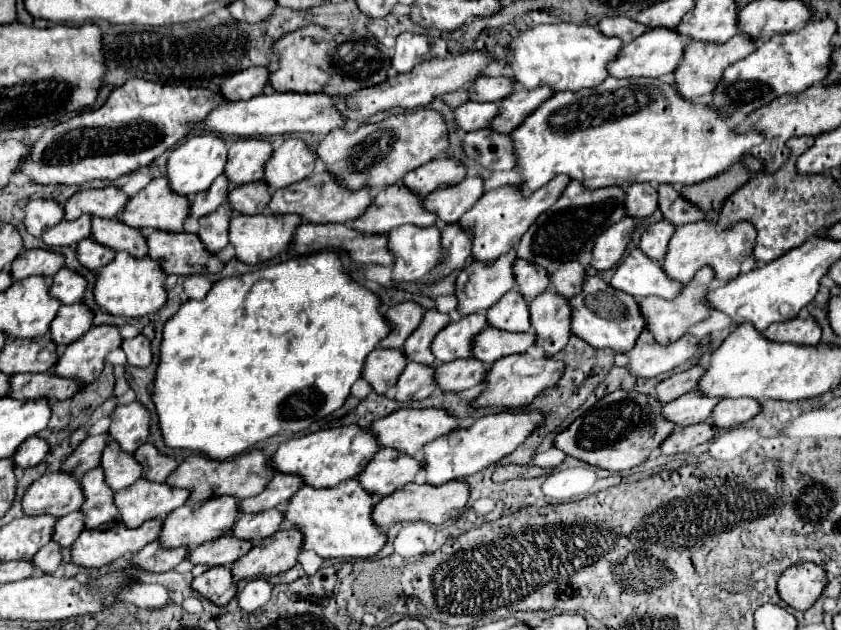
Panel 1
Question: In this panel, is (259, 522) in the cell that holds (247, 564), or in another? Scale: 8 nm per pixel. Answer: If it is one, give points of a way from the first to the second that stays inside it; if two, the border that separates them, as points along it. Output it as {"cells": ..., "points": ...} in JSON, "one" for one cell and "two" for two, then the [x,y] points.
{"cells":"two","points":[[255,542],[260,542],[262,539],[265,539],[266,537],[273,535],[274,533],[276,533],[276,531],[279,531],[281,528],[285,526]]}

